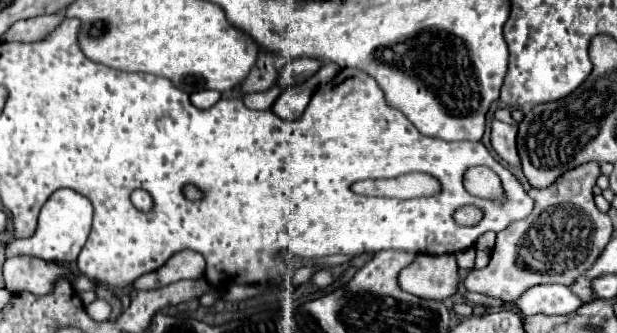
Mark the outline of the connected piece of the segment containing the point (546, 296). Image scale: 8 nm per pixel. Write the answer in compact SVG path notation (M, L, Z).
M537 285L525 291L519 301L513 301L523 315L563 315L571 313L583 303L579 303L579 297L569 291L565 285Z

